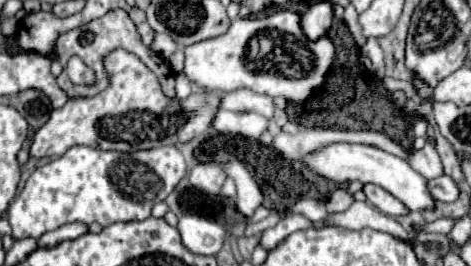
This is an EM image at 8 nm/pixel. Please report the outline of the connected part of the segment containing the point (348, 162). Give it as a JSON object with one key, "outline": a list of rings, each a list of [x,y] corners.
{"outline":[[[331,143],[323,147],[317,153],[309,153],[303,157],[303,161],[319,175],[335,181],[335,183],[347,183],[347,181],[361,181],[361,183],[373,183],[379,185],[391,195],[395,195],[399,201],[403,201],[411,211],[425,211],[435,207],[435,197],[429,193],[427,179],[417,173],[407,159],[395,157],[387,151],[381,151],[377,147],[359,145],[359,143]]]}

